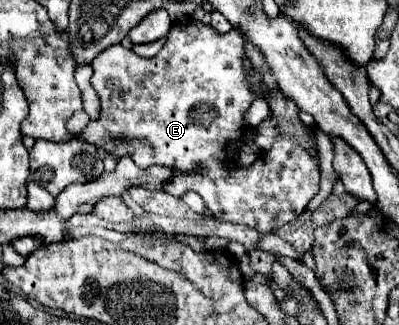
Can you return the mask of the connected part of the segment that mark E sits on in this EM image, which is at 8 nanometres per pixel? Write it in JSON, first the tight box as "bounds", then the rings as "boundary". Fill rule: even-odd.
{"bounds":[81,17,319,235],"boundary":[[[193,17],[173,23],[163,49],[151,59],[139,57],[123,45],[111,45],[91,63],[95,69],[91,85],[101,99],[101,115],[81,131],[81,137],[91,145],[107,149],[115,159],[129,155],[141,169],[149,169],[151,165],[167,165],[169,169],[175,169],[175,177],[167,181],[165,189],[169,195],[183,197],[187,191],[195,191],[203,197],[207,211],[213,217],[253,227],[261,235],[271,235],[285,223],[297,219],[311,197],[319,193],[319,165],[293,137],[275,137],[273,149],[261,151],[247,167],[235,161],[243,143],[243,129],[239,127],[245,113],[239,113],[239,109],[249,109],[253,101],[241,65],[243,57],[243,37],[235,29],[221,35]],[[195,165],[199,165],[203,173],[191,173]]]}

